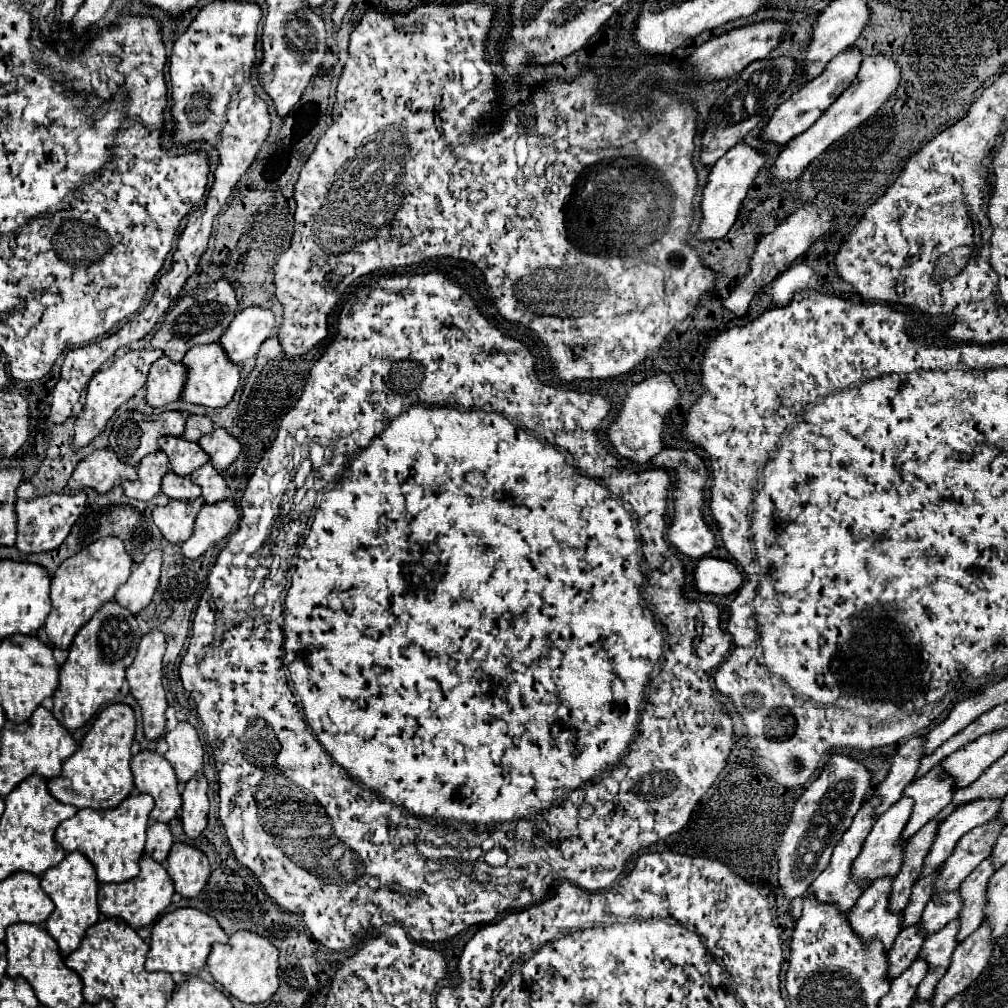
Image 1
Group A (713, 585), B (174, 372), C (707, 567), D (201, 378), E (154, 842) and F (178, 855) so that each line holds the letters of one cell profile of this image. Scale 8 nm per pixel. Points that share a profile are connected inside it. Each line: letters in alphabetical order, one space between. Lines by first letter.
A C
B
D
E
F

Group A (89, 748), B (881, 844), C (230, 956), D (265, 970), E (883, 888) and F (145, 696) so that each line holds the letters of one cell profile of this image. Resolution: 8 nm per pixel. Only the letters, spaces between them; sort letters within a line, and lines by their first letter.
A
B
C D
E
F

